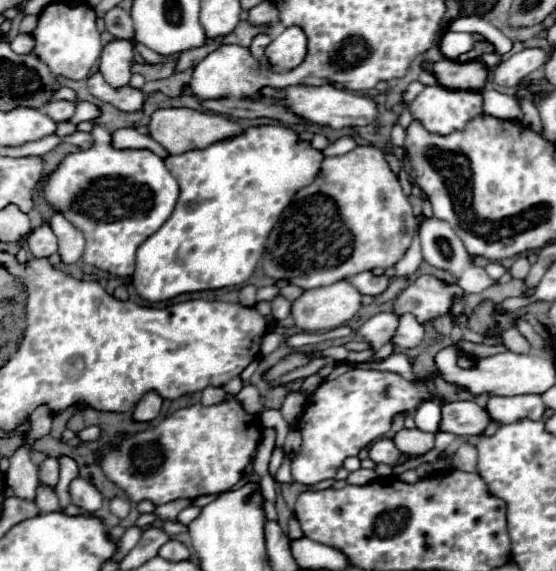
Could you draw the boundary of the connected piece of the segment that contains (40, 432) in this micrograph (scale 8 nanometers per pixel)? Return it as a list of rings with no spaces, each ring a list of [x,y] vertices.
[[[39,406],[33,412],[31,420],[29,420],[29,434],[27,434],[29,442],[33,442],[33,440],[37,440],[41,436],[47,436],[49,430],[51,430],[51,422],[53,422],[53,416],[51,416],[49,408],[47,406]]]

